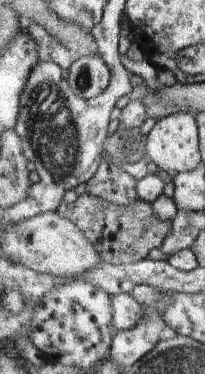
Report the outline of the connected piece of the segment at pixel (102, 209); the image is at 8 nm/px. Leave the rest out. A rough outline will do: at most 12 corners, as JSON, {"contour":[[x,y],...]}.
{"contour":[[84,193],[57,212],[113,264],[145,260],[173,222]]}

